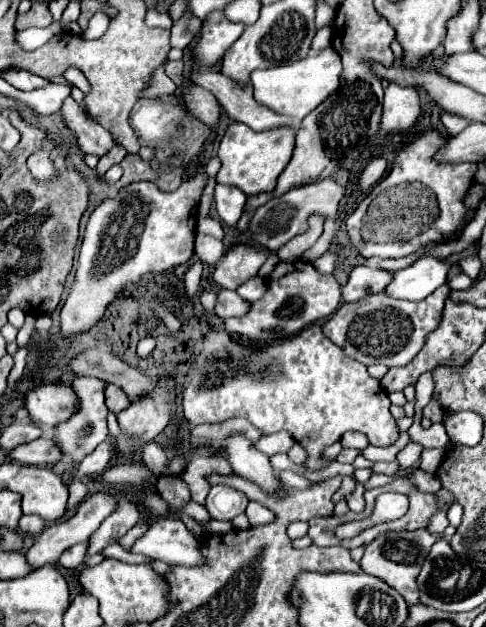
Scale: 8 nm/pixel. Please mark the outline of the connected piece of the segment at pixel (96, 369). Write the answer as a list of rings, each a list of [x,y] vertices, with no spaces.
[[[88,349],[80,353],[76,359],[70,361],[68,369],[78,375],[92,375],[108,383],[120,385],[132,401],[152,393],[152,389],[156,387],[156,383],[144,373],[140,373],[136,367],[130,367],[116,355],[104,353],[102,349]]]

